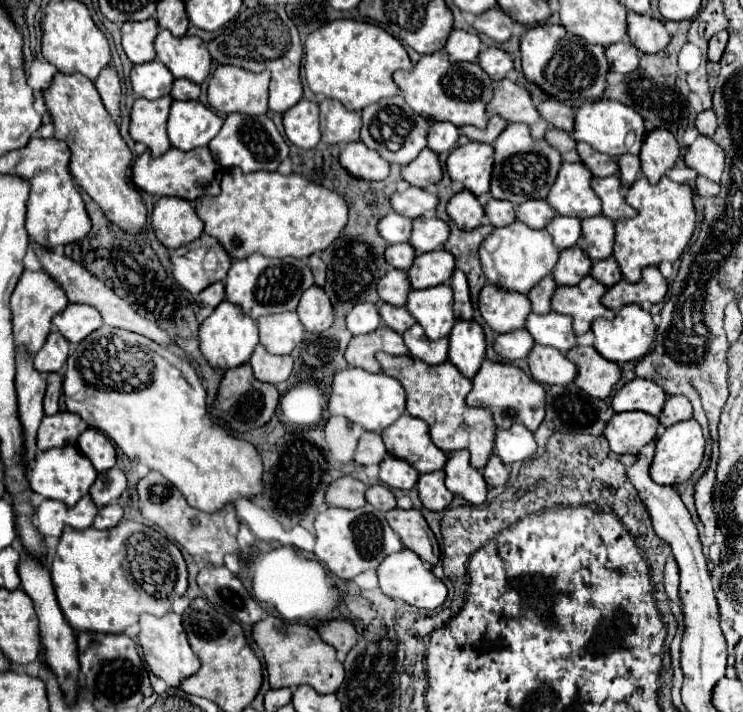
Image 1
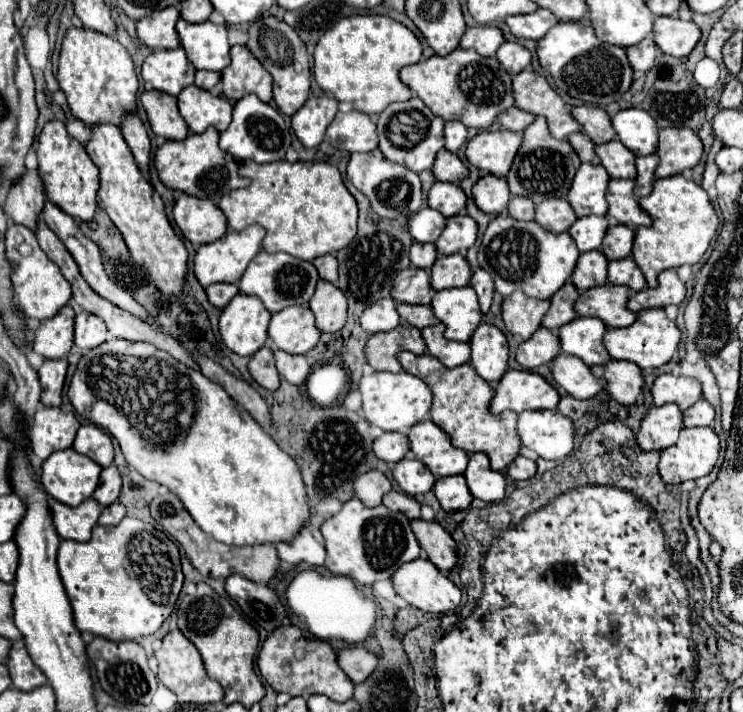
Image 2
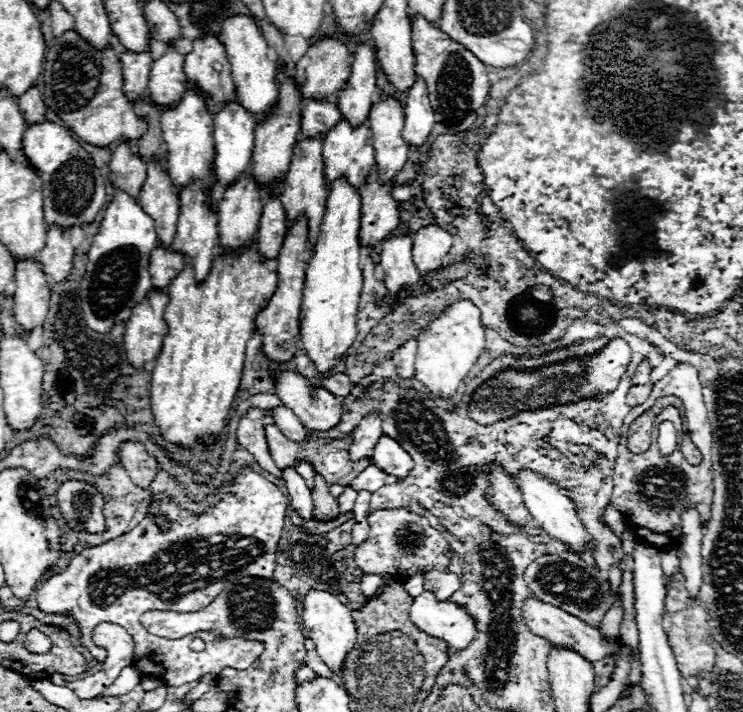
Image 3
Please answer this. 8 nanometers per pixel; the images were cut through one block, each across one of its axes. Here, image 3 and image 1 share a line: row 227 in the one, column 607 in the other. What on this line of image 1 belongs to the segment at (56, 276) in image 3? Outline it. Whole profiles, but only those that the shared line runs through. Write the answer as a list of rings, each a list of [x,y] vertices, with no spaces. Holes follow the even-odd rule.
[[[622,40],[622,42],[616,42],[614,46],[608,46],[606,56],[610,60],[612,70],[620,74],[634,72],[640,62],[640,52],[630,40]]]

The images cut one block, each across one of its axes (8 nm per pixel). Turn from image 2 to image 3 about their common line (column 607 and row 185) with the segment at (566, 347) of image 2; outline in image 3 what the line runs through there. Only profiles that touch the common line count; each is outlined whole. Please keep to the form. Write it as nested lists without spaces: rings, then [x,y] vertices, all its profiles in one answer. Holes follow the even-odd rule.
[[[340,120],[336,124],[336,128],[332,128],[332,132],[326,134],[324,138],[324,174],[328,184],[332,184],[332,180],[338,180],[340,176],[344,176],[352,188],[360,190],[364,180],[368,178],[370,170],[374,166],[374,146],[372,146],[372,132],[370,126],[360,126],[360,128],[352,128],[346,120]]]

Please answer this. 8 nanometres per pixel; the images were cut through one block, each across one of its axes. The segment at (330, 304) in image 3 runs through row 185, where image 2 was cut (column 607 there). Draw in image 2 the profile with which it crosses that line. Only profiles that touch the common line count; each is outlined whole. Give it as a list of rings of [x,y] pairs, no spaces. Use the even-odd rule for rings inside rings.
[[[648,308],[636,318],[632,326],[614,328],[604,334],[604,346],[614,360],[630,360],[638,364],[642,370],[654,370],[668,364],[672,356],[678,352],[680,340],[682,340],[680,328],[666,316],[662,308]]]

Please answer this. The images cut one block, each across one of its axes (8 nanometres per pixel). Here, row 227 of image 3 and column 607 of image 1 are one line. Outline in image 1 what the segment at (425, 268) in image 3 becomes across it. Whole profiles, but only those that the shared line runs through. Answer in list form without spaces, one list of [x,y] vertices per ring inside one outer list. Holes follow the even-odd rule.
[[[622,412],[612,416],[604,438],[616,454],[638,454],[648,442],[658,440],[658,426],[658,418],[646,412]]]

